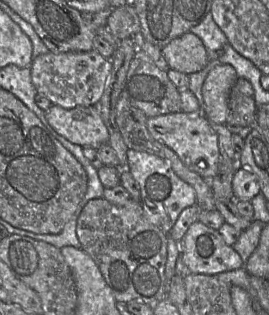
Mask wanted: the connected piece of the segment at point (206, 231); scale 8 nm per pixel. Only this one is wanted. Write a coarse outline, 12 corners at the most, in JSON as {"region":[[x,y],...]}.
{"region":[[197,221],[179,241],[192,274],[244,267],[218,230]]}

